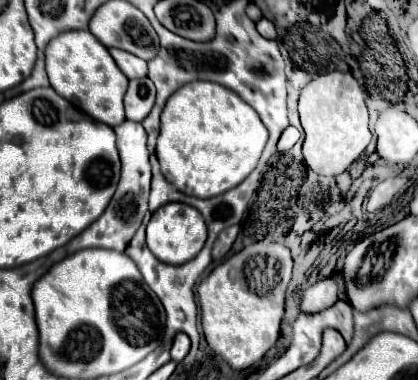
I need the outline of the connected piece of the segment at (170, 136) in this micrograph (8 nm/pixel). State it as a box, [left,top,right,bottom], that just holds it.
[155,80,267,198]

